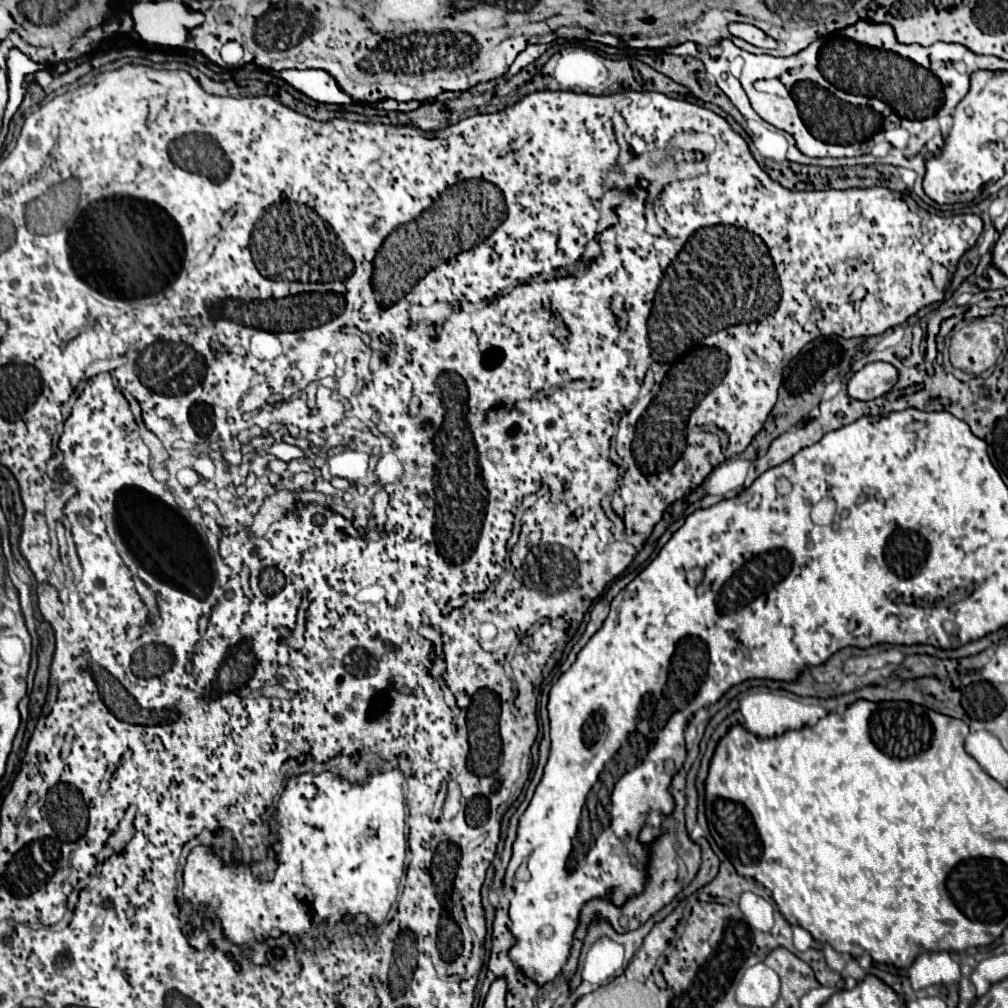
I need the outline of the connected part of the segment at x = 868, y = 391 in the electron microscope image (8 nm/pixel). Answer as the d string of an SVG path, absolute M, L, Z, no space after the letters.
M871 362L849 380L849 396L857 400L873 400L887 394L897 384L899 372L889 362Z

